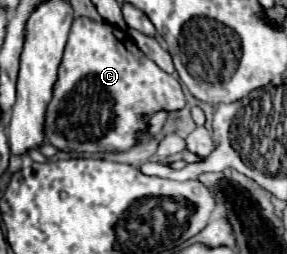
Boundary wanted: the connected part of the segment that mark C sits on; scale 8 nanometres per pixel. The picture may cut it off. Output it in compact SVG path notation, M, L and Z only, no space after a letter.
M76 18L72 22L68 44L58 68L58 80L54 84L52 100L46 108L44 138L58 150L80 154L80 152L122 152L136 144L136 134L146 128L148 118L158 110L180 110L186 104L180 82L160 70L140 48L132 42L132 36L110 22L94 22L90 18Z

